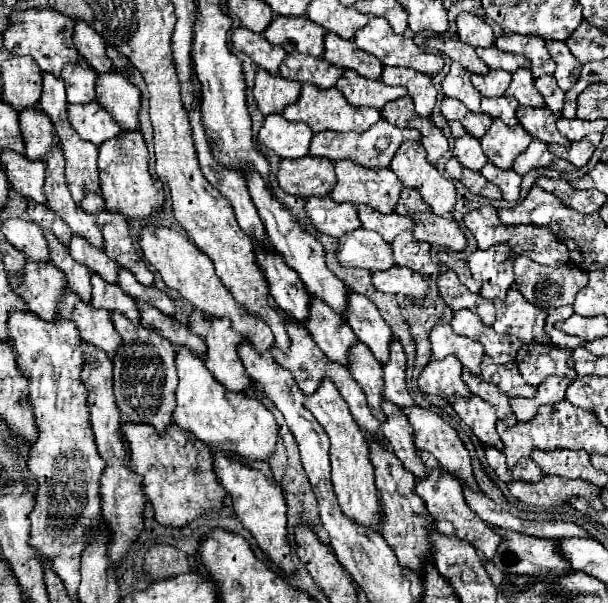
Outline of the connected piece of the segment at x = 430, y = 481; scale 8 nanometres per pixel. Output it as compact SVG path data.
M418 451L422 463L426 465L426 477L416 481L416 495L420 495L420 499L424 501L434 529L440 531L442 535L448 537L458 537L468 541L472 547L476 547L478 551L482 551L488 559L492 559L496 555L496 547L502 541L500 535L496 535L488 523L484 523L466 503L464 503L464 495L462 495L462 487L458 479L452 479L452 475L448 475L440 463L436 463L436 459L432 459L432 455L424 455L424 451Z

